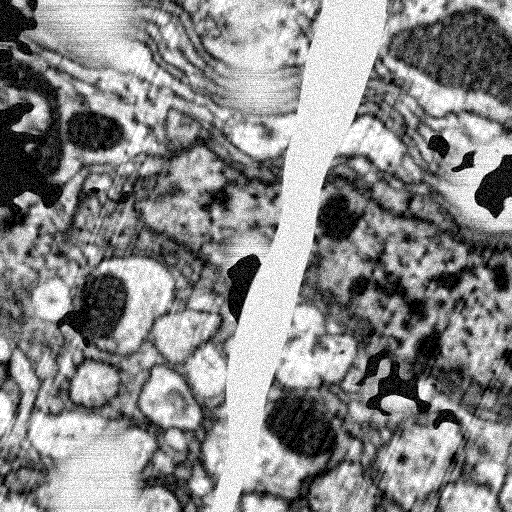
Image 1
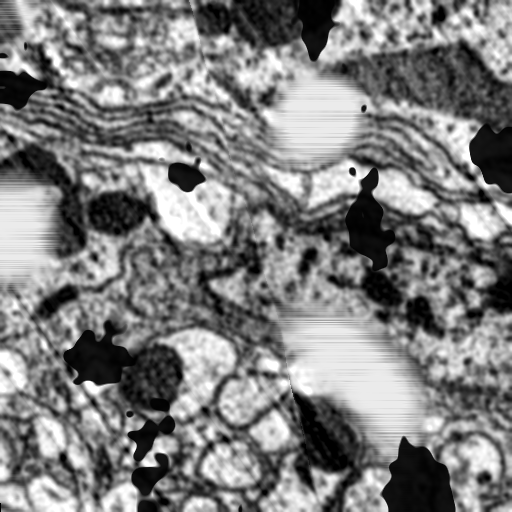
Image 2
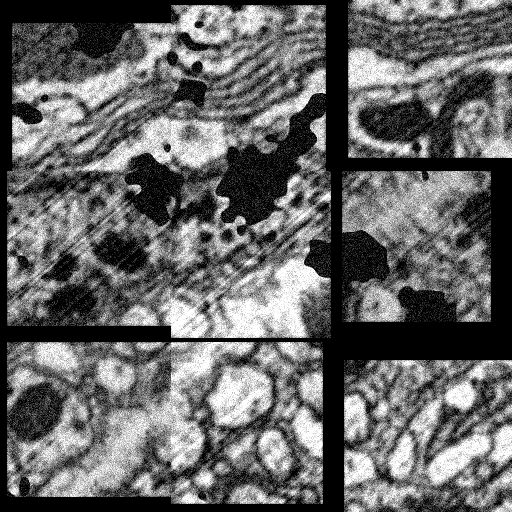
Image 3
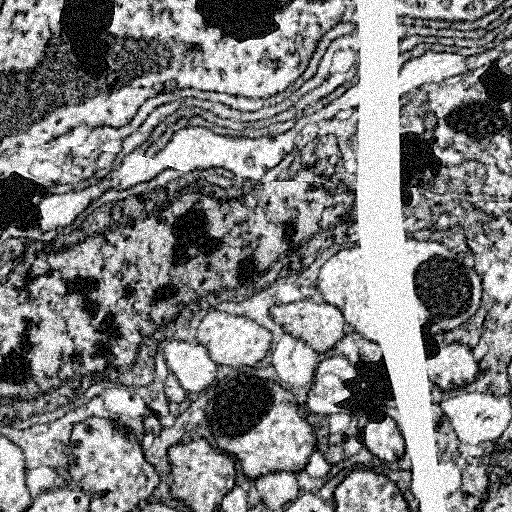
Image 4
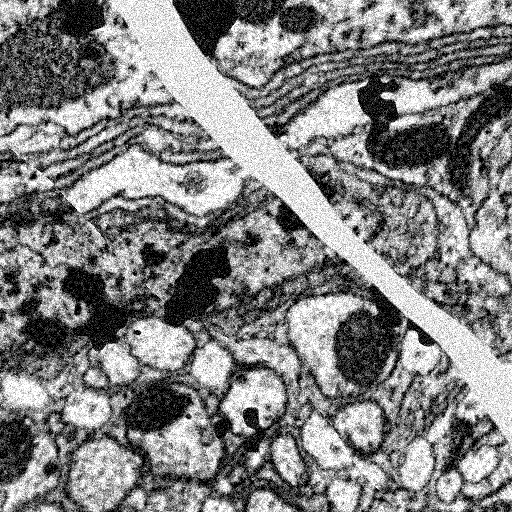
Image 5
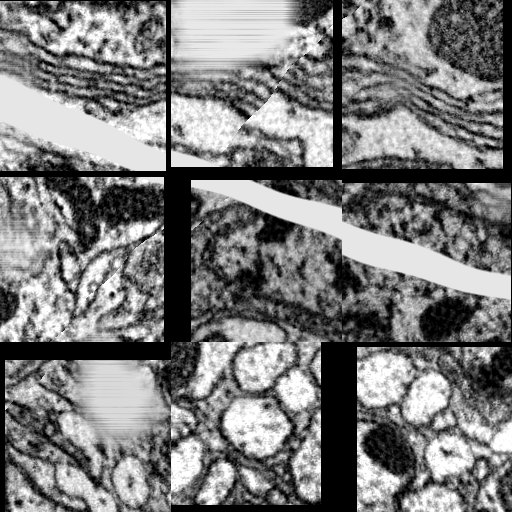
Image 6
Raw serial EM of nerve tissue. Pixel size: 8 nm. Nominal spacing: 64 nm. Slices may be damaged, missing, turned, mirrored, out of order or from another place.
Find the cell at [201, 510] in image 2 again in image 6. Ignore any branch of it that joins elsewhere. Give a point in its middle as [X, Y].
[222, 477]

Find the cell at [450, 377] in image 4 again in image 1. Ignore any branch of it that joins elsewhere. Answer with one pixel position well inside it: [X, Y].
[94, 384]

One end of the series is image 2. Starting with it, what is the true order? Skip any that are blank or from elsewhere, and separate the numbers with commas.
2, 4, 1, 3, 5, 6

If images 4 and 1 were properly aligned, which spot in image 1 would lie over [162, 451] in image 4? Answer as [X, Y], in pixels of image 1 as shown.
[368, 447]

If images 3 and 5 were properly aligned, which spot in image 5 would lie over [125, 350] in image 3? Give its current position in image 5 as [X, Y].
[97, 385]

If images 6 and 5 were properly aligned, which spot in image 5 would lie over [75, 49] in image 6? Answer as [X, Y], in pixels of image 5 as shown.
[494, 14]

